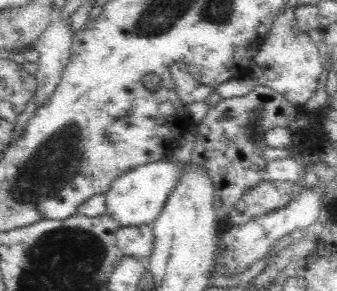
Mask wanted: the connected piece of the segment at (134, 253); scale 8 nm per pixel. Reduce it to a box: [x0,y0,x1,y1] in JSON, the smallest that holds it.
[115,226,153,261]

